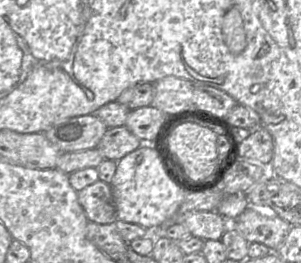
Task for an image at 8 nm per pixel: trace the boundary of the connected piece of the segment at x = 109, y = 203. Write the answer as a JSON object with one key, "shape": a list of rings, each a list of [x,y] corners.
{"shape":[[[100,179],[78,192],[78,201],[88,221],[114,224],[117,221],[111,184]]]}

